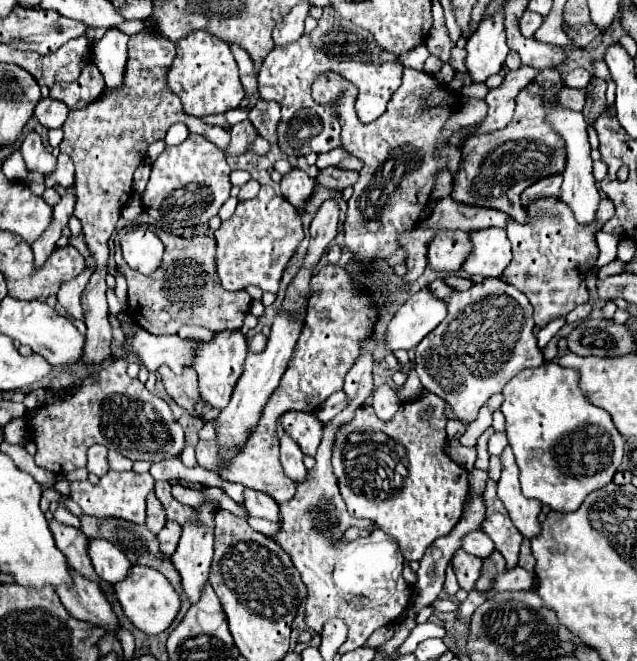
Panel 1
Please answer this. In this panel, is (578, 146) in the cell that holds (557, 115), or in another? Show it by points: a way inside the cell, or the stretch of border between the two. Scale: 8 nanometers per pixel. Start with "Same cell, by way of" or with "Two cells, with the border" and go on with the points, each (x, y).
Same cell, by way of (566, 131)

